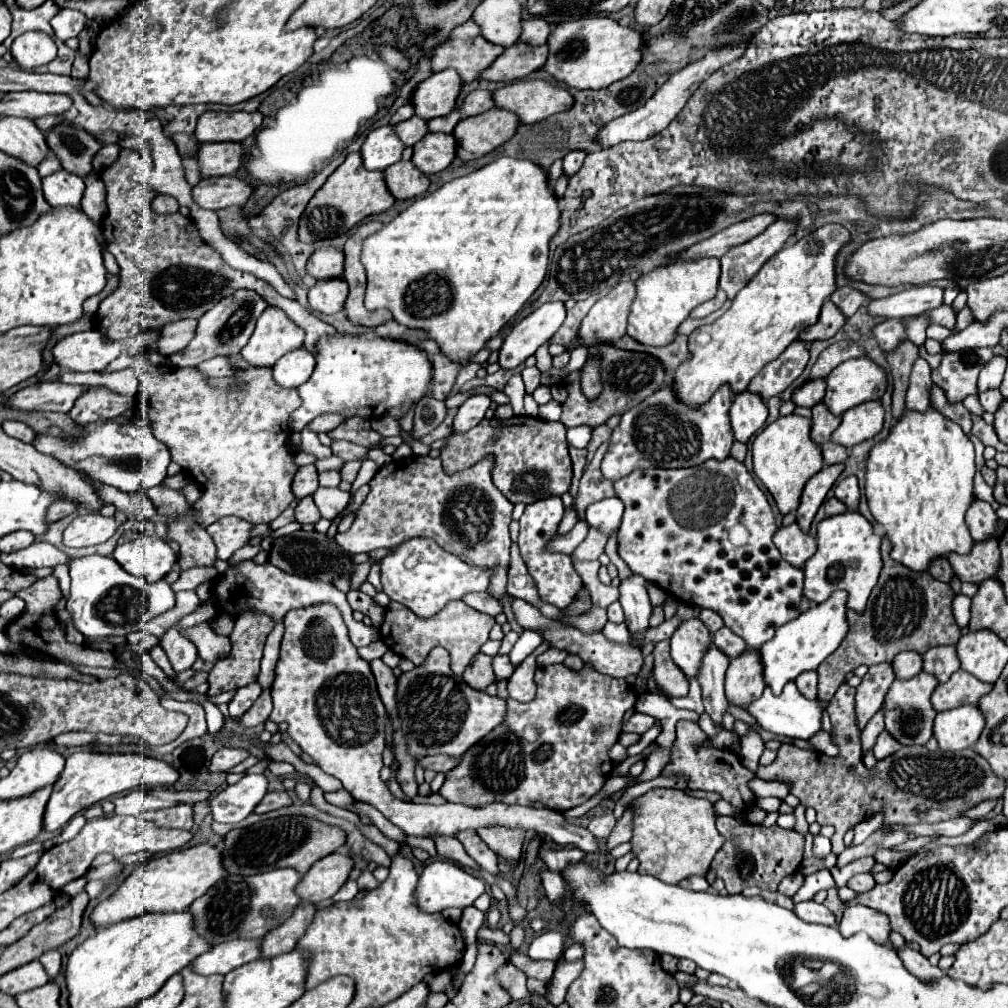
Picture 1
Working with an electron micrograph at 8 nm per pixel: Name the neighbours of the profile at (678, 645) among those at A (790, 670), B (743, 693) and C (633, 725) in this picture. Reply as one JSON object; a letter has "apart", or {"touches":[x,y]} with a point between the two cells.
{"A":"apart","B":"apart","C":"apart"}

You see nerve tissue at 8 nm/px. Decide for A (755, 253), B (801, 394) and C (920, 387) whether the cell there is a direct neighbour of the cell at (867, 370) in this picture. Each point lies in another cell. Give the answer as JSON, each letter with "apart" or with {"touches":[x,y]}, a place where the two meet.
{"A":"apart","B":{"touches":[825,390]},"C":"apart"}

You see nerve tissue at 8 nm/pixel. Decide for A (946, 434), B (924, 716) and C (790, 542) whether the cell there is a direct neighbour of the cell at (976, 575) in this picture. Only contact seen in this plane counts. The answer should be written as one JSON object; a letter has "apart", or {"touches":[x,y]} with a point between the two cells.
{"A":{"touches":[960,552]},"B":"apart","C":"apart"}

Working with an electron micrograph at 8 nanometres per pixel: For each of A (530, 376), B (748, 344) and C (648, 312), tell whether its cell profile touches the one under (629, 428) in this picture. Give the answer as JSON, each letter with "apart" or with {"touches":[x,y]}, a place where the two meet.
{"A":"apart","B":{"touches":[705,401]},"C":"apart"}

